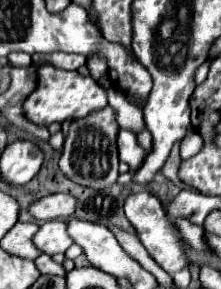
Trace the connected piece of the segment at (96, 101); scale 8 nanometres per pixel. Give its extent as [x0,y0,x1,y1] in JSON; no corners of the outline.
[22,63,108,127]

